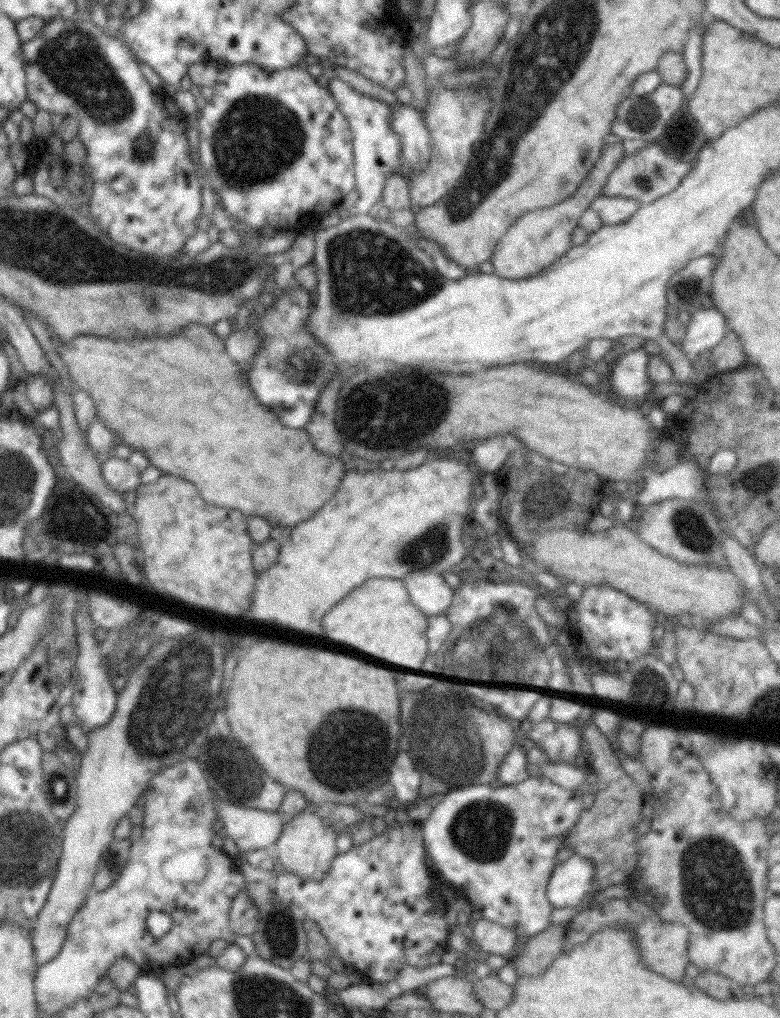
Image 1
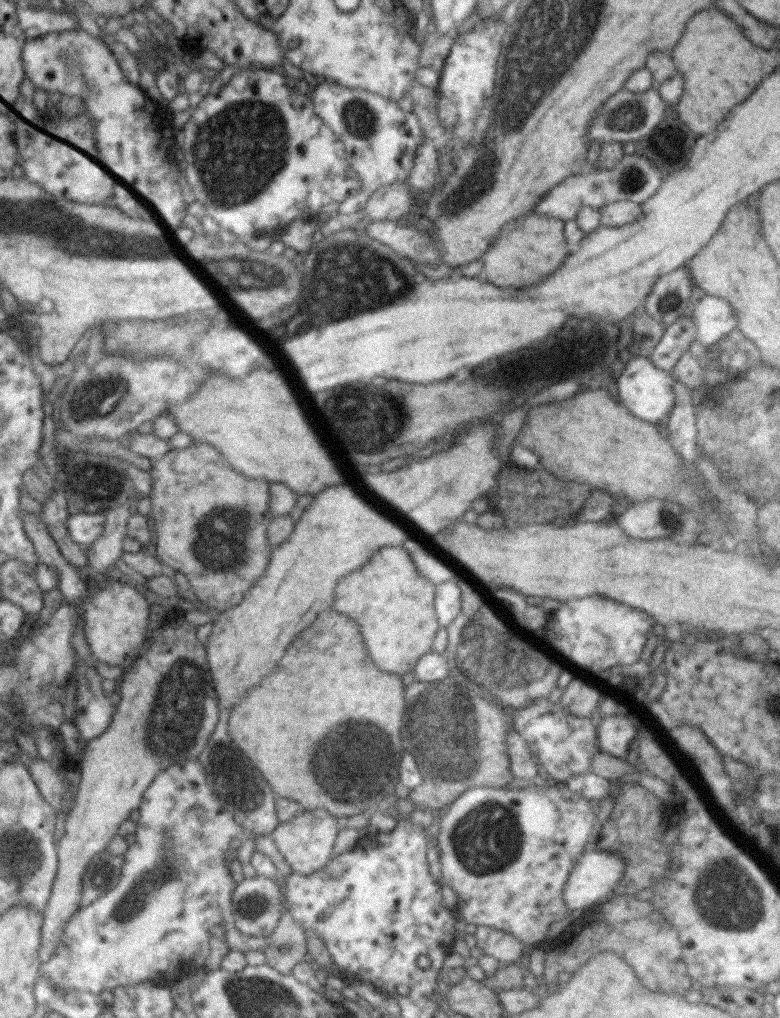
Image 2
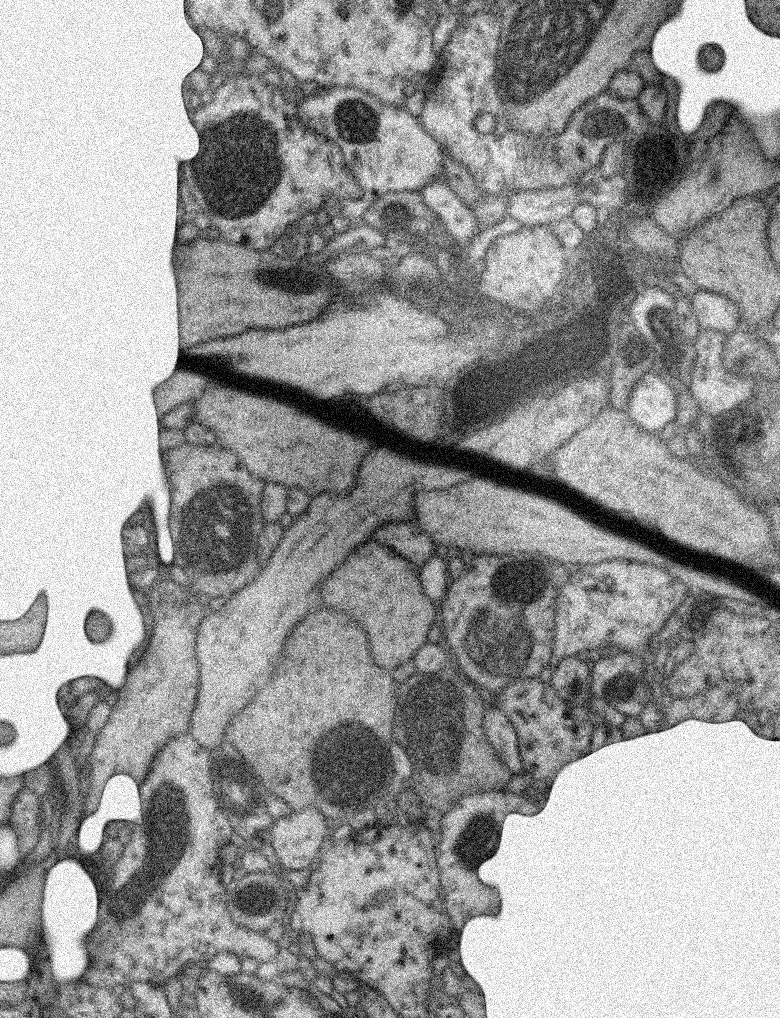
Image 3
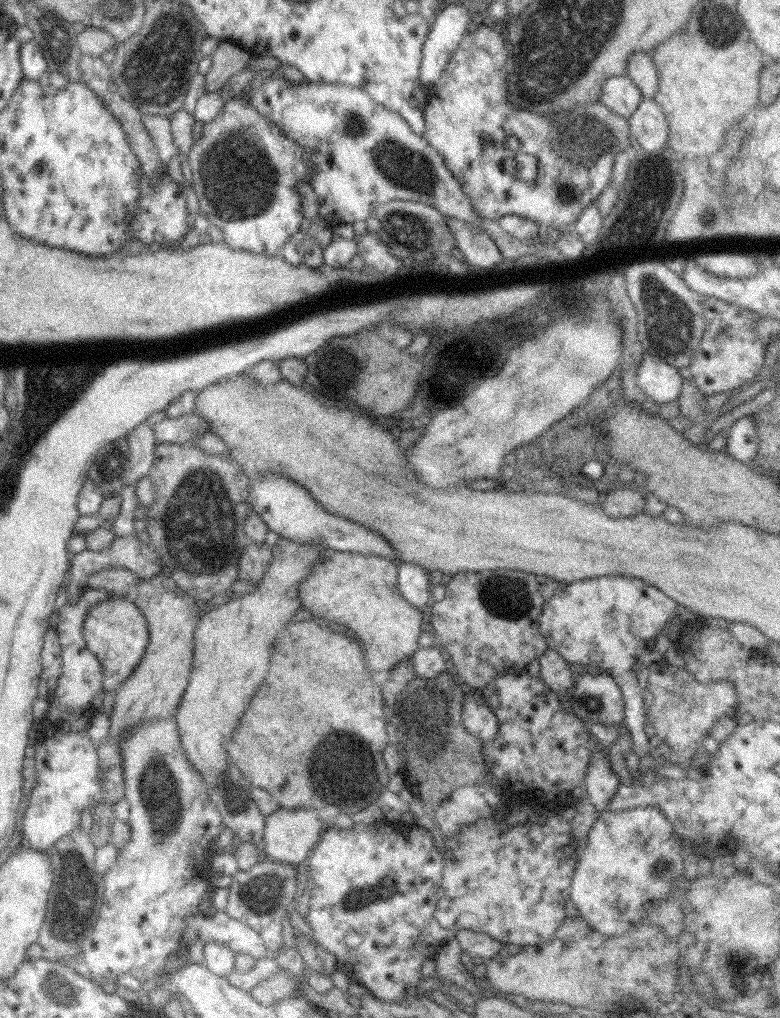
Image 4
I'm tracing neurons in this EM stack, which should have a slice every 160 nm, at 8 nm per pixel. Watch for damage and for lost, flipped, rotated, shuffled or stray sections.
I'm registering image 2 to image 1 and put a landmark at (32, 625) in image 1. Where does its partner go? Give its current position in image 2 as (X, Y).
(30, 648)

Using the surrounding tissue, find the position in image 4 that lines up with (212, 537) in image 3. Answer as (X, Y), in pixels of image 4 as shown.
(201, 538)

